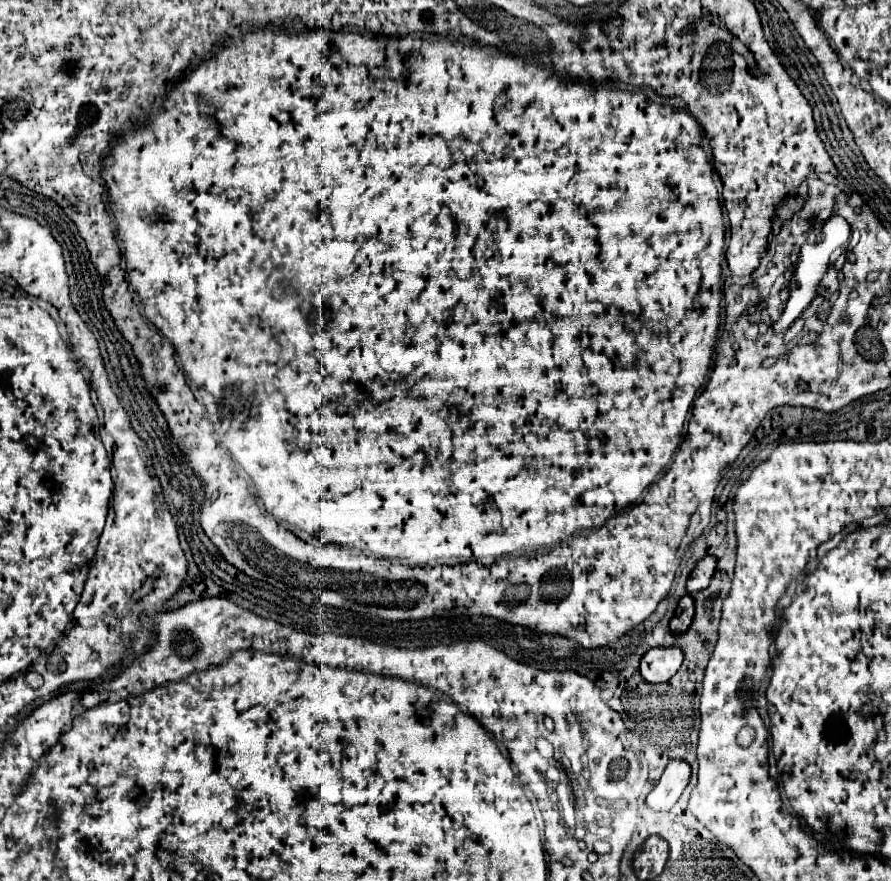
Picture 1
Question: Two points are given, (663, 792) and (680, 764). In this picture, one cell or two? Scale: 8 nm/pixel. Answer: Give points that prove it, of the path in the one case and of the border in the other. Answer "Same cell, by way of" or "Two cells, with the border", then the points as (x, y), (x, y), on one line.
Same cell, by way of (671, 778)

